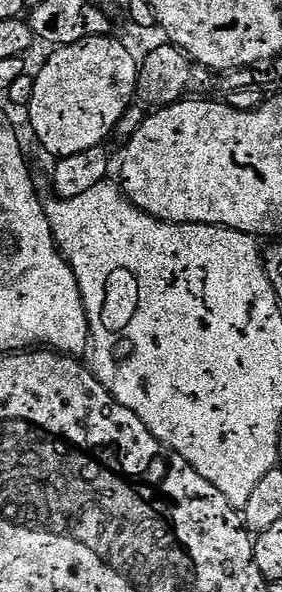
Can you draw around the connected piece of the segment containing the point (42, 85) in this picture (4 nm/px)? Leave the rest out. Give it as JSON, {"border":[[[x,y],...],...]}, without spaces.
{"border":[[[113,36],[84,38],[70,46],[56,47],[50,53],[53,55],[42,64],[41,71],[36,71],[27,113],[34,136],[54,159],[75,156],[79,152],[87,152],[87,148],[102,145],[106,141],[104,138],[114,133],[120,117],[135,102],[139,62],[133,59],[132,52],[123,43],[115,39]]]}

